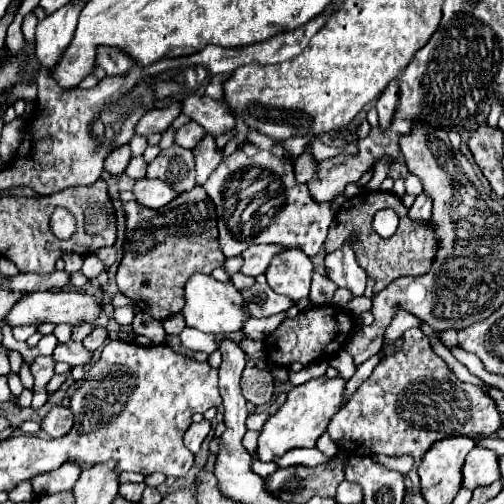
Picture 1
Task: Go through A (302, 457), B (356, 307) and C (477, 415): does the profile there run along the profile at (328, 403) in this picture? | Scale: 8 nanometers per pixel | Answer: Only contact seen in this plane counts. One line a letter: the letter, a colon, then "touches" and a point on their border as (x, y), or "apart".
A: touches (293, 449)
B: apart
C: touches (333, 415)

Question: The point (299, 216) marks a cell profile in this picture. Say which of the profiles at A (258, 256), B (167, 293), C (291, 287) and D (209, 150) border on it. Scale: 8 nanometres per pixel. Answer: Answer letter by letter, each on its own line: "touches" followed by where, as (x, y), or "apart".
A: touches (264, 243)
B: touches (216, 221)
C: touches (300, 250)
D: touches (212, 172)

